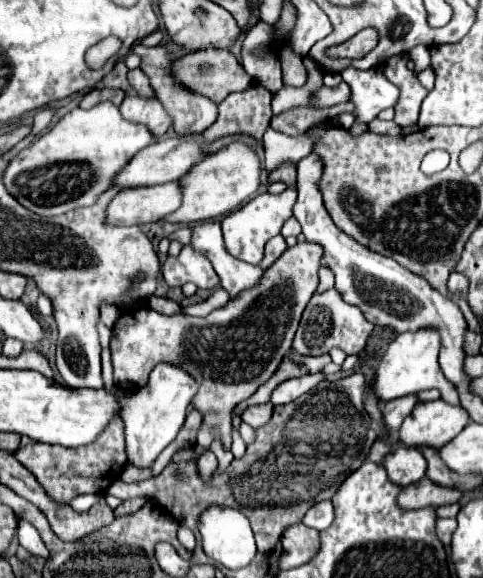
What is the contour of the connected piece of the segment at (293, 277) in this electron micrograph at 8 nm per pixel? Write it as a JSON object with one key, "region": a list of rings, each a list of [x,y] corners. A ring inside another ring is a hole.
{"region":[[[302,241],[288,247],[280,259],[264,271],[258,285],[242,291],[224,307],[206,317],[160,315],[150,307],[138,307],[120,315],[112,327],[112,365],[114,385],[122,391],[132,391],[148,381],[150,371],[160,361],[182,365],[200,383],[194,397],[194,407],[204,417],[204,427],[198,433],[198,445],[208,449],[212,439],[210,429],[218,427],[222,445],[232,445],[232,409],[248,399],[264,385],[278,369],[282,357],[290,351],[302,311],[318,287],[318,269],[324,255],[322,245]]]}

